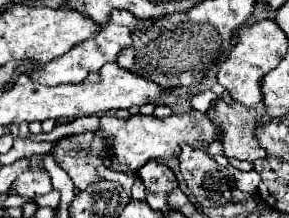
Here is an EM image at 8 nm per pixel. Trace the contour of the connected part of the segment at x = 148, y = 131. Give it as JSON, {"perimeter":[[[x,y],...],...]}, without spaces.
{"perimeter":[[[192,111],[186,115],[170,115],[166,119],[158,119],[154,115],[132,115],[130,119],[118,119],[100,115],[100,127],[96,131],[104,135],[108,141],[108,151],[112,151],[112,159],[108,169],[112,171],[138,171],[144,163],[152,159],[166,159],[172,155],[180,155],[180,143],[188,143],[196,149],[206,149],[206,145],[218,139],[218,129],[214,123],[200,111]]]}

